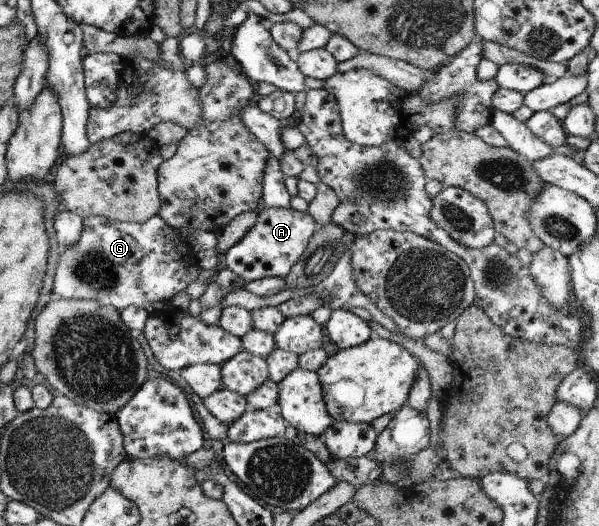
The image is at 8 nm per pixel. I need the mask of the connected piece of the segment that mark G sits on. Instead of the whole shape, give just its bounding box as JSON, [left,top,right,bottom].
[51,215,199,311]

